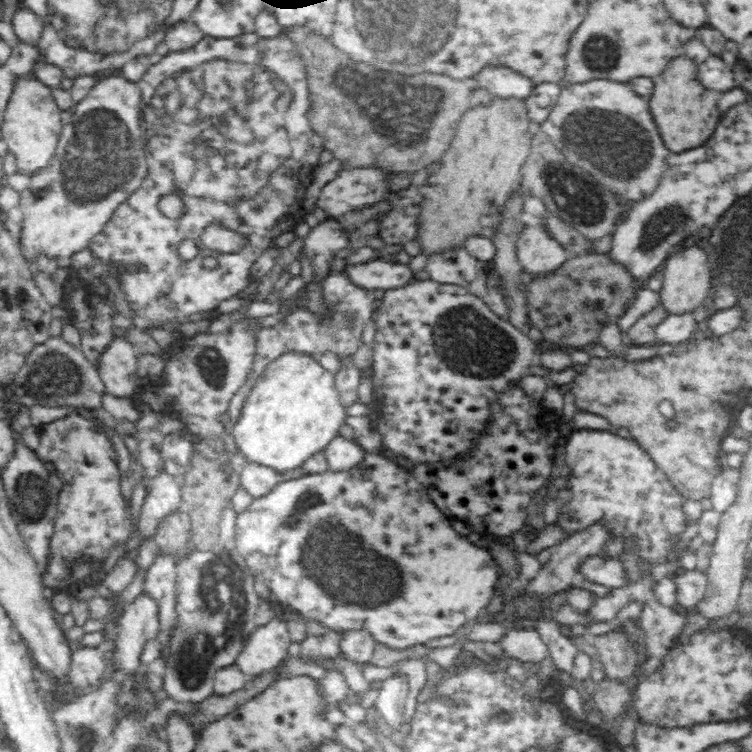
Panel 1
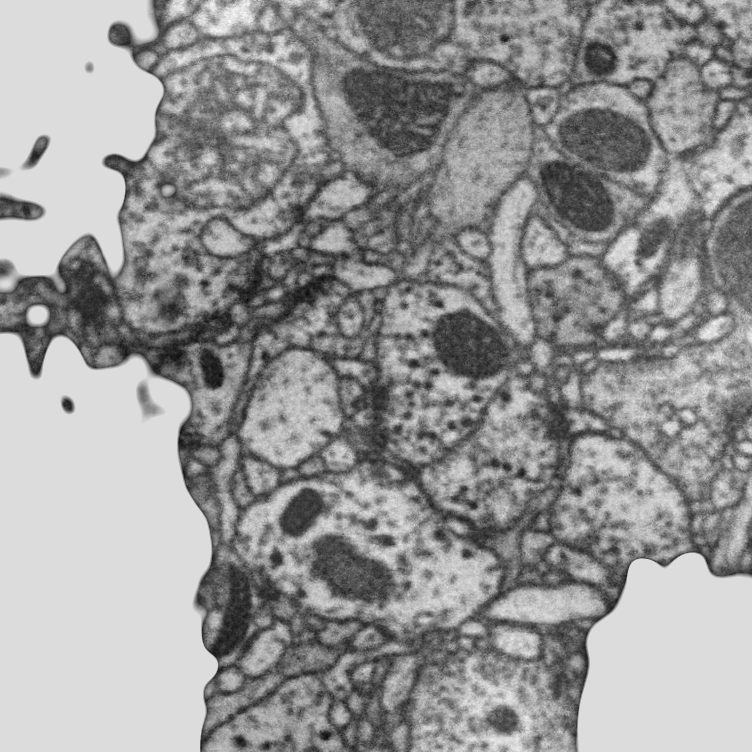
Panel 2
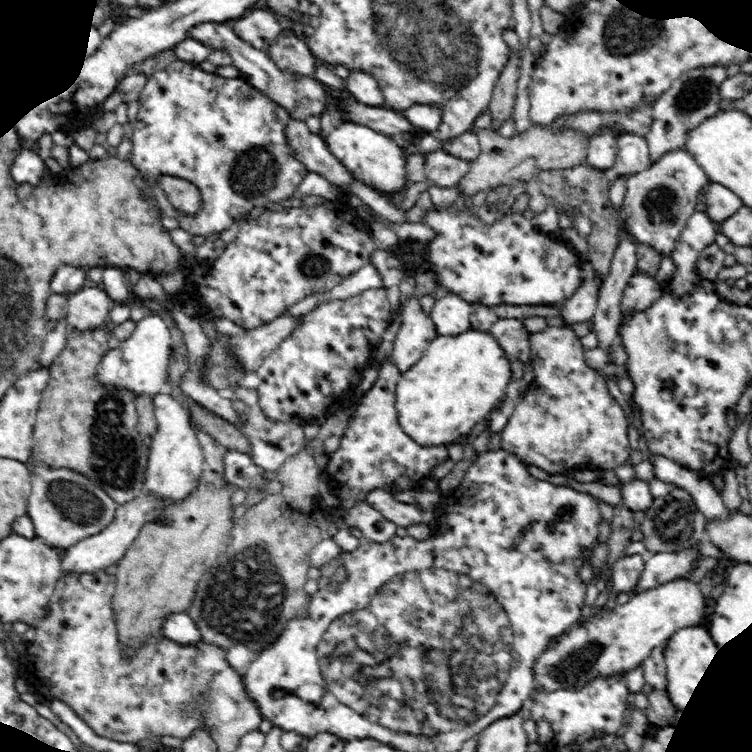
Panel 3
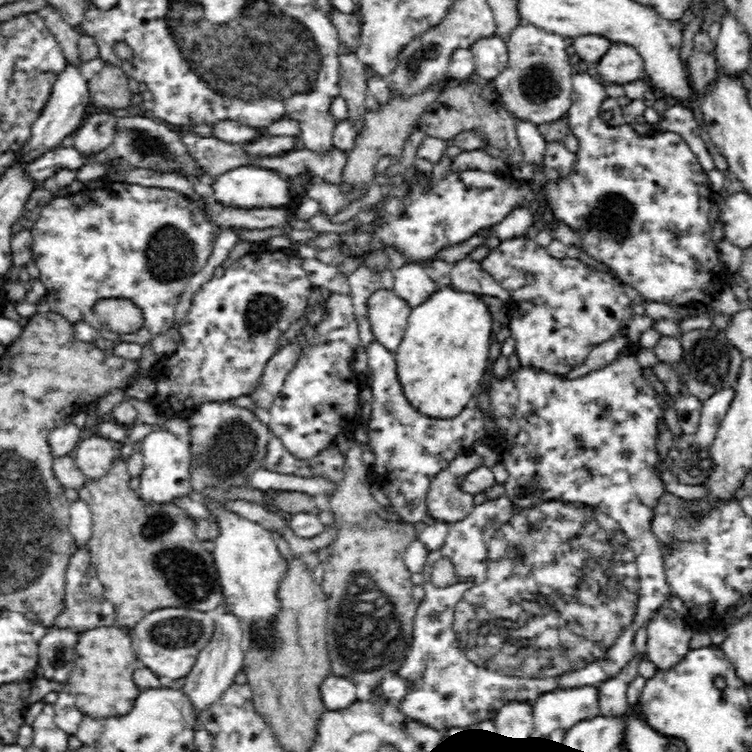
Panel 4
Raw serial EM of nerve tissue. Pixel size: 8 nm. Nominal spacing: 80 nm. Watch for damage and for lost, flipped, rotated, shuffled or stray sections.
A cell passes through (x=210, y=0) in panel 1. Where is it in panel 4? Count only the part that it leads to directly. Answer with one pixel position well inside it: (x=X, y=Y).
(x=553, y=713)

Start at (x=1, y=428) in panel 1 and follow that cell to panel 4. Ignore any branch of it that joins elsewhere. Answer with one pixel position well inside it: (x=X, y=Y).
(x=743, y=225)

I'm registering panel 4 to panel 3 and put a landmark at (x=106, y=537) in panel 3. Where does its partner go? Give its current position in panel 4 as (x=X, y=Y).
(x=221, y=649)

